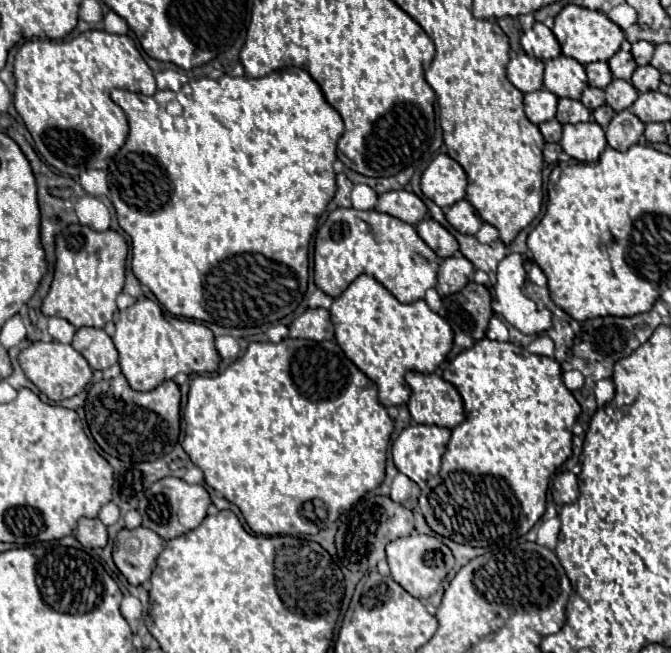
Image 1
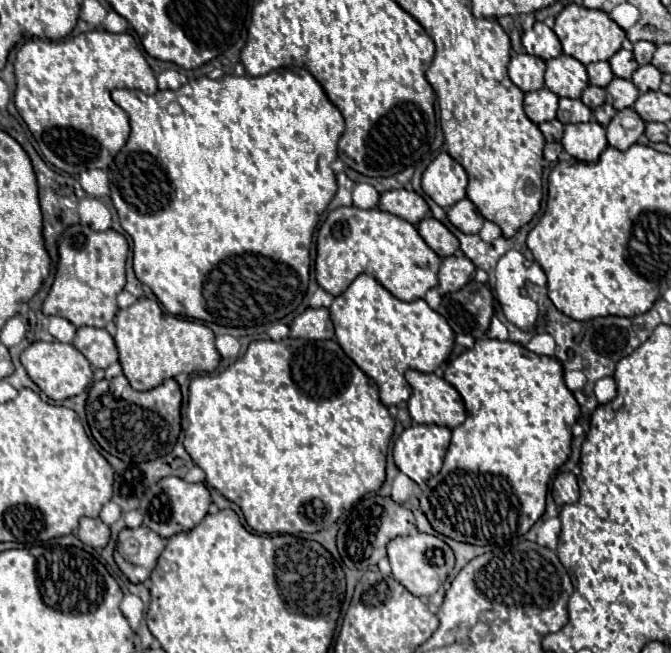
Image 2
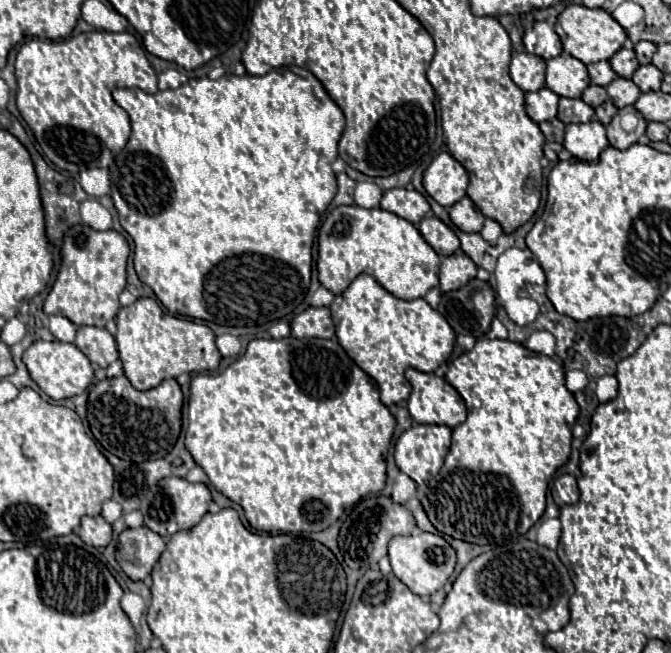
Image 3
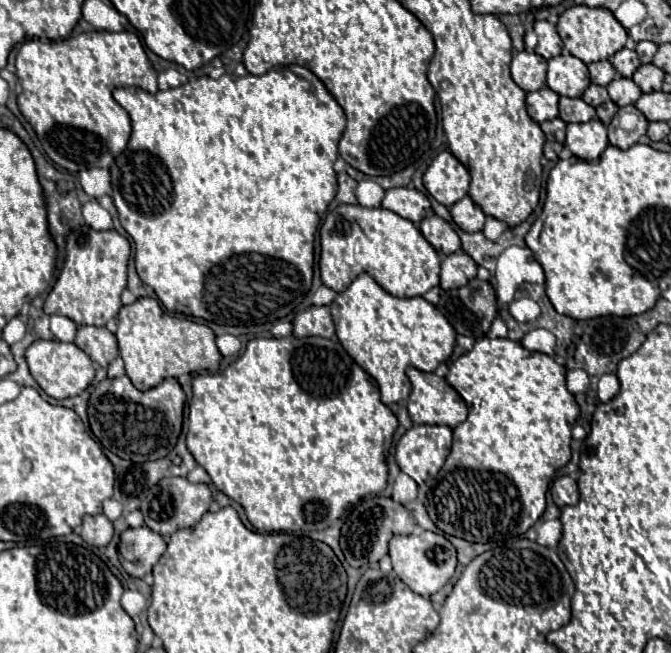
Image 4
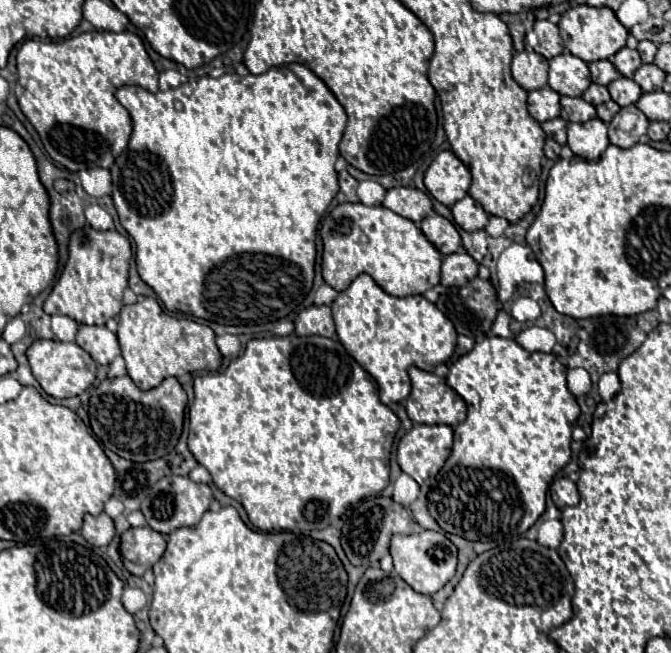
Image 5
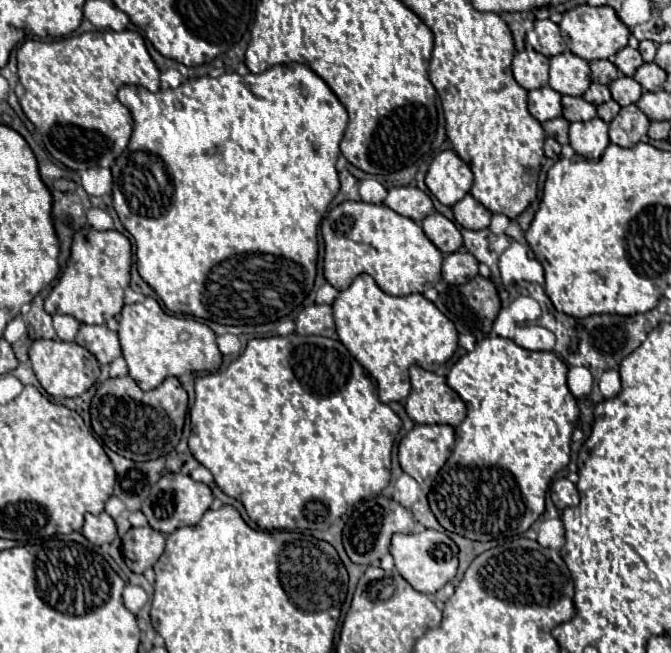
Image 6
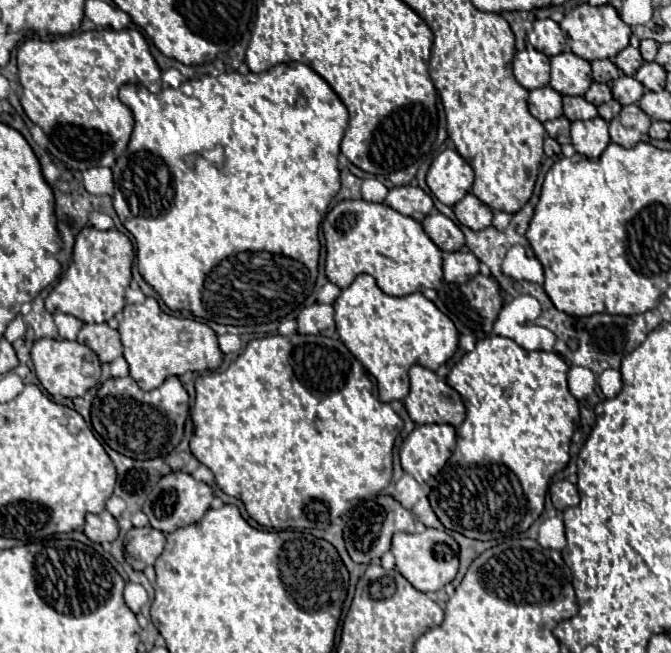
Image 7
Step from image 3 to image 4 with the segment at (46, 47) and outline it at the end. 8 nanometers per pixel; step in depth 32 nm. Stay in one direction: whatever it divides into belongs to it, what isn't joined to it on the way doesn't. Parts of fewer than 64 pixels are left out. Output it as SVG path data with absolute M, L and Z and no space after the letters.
M92 30L60 42L28 39L16 56L16 76L20 78L22 92L18 94L18 108L28 124L34 128L46 156L60 168L76 174L80 168L108 168L114 158L126 148L130 138L128 112L112 98L114 88L138 86L146 92L158 92L156 70L152 68L140 40L132 32L106 32Z

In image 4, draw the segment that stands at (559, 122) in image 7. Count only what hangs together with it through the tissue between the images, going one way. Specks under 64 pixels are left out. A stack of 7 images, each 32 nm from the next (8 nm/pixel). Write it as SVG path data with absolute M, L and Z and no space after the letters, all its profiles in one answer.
M554 118L554 120L548 120L548 122L542 122L540 124L542 132L546 134L546 138L550 142L558 142L558 144L564 144L564 130L566 130L566 124L560 120L560 118Z

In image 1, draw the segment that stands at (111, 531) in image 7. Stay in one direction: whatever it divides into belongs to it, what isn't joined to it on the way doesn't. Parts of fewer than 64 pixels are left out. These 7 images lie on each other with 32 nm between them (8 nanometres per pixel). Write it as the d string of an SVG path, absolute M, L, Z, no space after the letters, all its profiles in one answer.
M80 518L74 536L86 548L104 548L108 542L106 526L98 518Z

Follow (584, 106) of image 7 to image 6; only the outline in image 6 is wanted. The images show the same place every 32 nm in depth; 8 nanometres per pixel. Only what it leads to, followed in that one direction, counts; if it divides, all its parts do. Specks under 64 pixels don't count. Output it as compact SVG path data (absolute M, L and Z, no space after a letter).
M562 96L562 116L568 122L586 122L596 116L596 106L588 104L584 98L572 98L572 96Z

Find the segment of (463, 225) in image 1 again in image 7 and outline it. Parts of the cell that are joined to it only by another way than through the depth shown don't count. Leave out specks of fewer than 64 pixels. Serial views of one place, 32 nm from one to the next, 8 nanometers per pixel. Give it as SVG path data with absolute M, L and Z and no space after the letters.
M468 192L456 206L454 214L462 226L468 226L470 230L484 230L492 222L492 210L482 204L472 192Z

